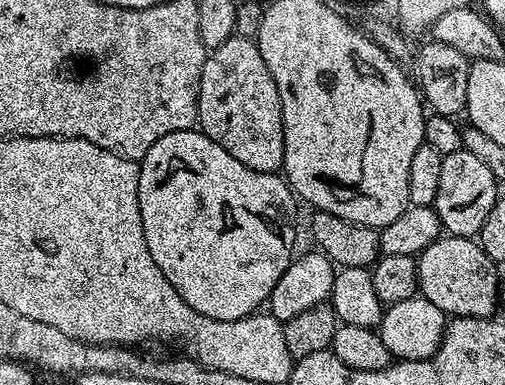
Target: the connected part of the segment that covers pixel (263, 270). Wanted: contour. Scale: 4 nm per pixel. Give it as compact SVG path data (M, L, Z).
M196 128L182 132L170 132L170 136L162 136L162 140L155 142L146 152L146 156L139 159L138 165L140 167L138 176L140 223L142 232L146 236L146 248L150 248L150 256L154 256L154 264L158 264L158 268L162 268L162 276L166 276L166 280L170 280L170 284L180 293L182 300L186 300L186 304L190 304L190 308L194 308L194 312L207 318L225 322L257 313L267 303L268 297L274 292L278 280L282 280L286 268L294 257L292 241L295 240L296 234L292 231L292 202L294 203L292 187L279 173L267 174L246 168L246 164L234 160L234 156L230 156L230 152L226 152L226 148L222 148Z

